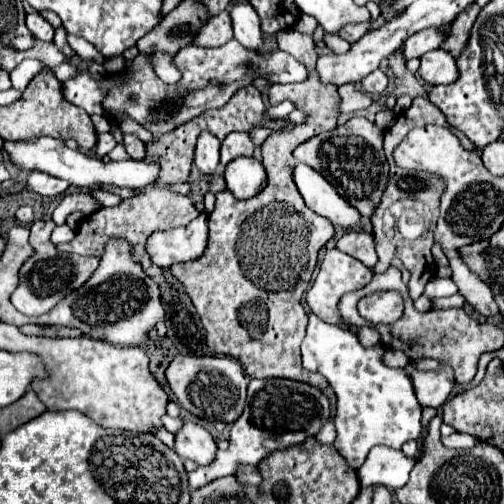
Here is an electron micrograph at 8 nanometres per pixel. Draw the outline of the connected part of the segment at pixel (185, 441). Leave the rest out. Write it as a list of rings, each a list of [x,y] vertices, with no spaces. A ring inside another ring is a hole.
[[[184,422],[174,434],[174,450],[182,458],[190,458],[200,466],[206,466],[216,456],[218,448],[206,428],[194,422]]]

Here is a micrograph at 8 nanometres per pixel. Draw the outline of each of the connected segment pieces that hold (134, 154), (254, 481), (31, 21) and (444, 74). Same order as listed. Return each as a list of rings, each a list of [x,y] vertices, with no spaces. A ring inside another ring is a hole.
[[[124,134],[124,146],[130,158],[144,158],[146,156],[146,146],[136,134]]]
[[[242,466],[238,472],[236,472],[236,478],[244,484],[250,484],[250,486],[258,486],[262,482],[260,478],[260,472],[256,466]]]
[[[32,12],[32,14],[26,16],[26,26],[28,26],[30,32],[34,34],[34,38],[44,40],[44,42],[52,42],[52,38],[54,38],[54,28],[52,28],[38,12]]]
[[[442,48],[438,50],[430,50],[428,54],[424,54],[420,64],[420,78],[432,86],[436,84],[452,84],[458,78],[458,68],[456,68],[456,60]]]

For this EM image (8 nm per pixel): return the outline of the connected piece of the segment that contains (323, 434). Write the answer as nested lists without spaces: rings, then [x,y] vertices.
[[[328,420],[328,422],[318,430],[318,434],[316,434],[314,438],[318,438],[318,440],[320,440],[320,442],[324,442],[324,444],[332,444],[332,442],[334,442],[334,438],[336,438],[336,430],[334,430],[332,420]]]

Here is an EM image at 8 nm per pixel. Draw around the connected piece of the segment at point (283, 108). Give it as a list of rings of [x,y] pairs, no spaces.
[[[282,102],[282,104],[278,104],[278,106],[270,106],[264,116],[266,116],[268,120],[270,120],[270,118],[286,118],[292,110],[294,110],[294,104],[292,104],[292,102]]]

